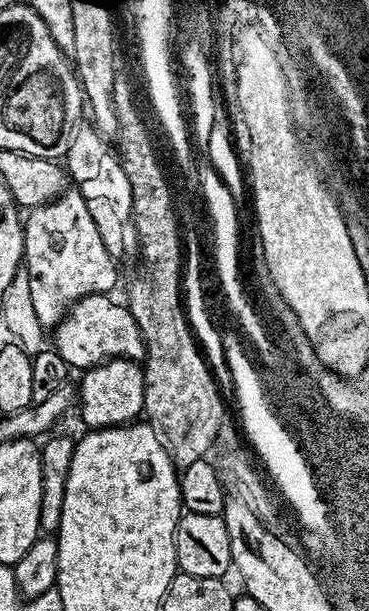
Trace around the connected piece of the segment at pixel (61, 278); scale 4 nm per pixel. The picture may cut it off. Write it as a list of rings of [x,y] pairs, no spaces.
[[[75,187],[66,188],[51,204],[33,208],[27,215],[29,217],[23,218],[25,247],[22,265],[29,273],[30,299],[34,299],[34,315],[38,315],[38,323],[55,327],[83,297],[89,297],[92,293],[108,295],[113,292],[117,262],[106,251],[106,243],[102,243],[102,235],[98,235],[98,227],[94,227],[94,219],[90,219],[86,199],[82,199]]]

